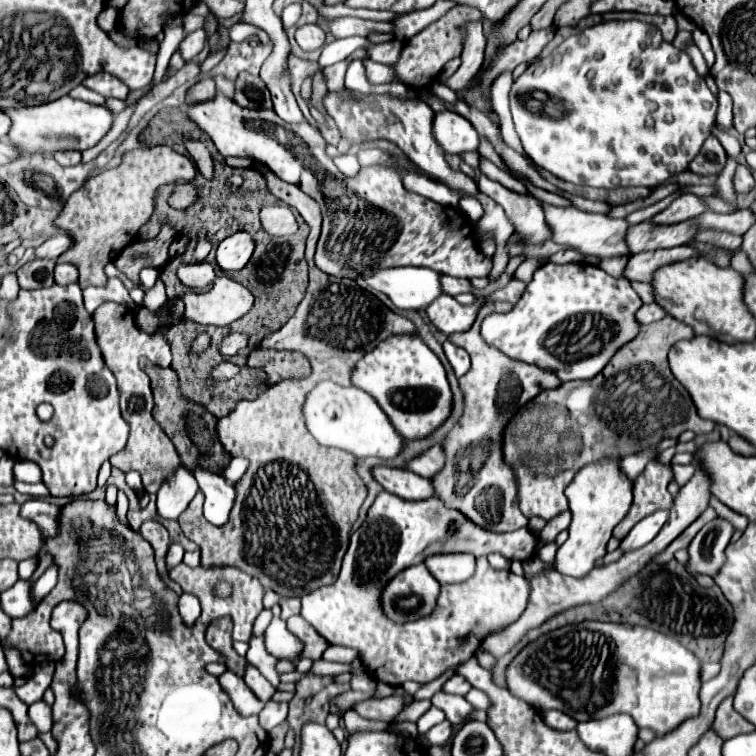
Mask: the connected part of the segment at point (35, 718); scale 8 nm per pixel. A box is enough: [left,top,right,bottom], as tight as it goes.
[28,700,52,734]

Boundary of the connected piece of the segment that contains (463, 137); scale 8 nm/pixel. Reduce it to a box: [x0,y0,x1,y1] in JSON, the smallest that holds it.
[432,110,478,154]

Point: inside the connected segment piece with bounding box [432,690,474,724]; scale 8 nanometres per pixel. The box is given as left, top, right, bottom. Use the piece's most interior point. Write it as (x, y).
(456, 708)

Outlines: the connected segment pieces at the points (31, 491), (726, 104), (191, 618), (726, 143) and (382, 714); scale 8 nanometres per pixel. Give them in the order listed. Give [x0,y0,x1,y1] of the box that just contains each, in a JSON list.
[[14,482,50,496],[716,90,732,128],[178,594,200,626],[712,124,742,157],[356,696,404,722]]

